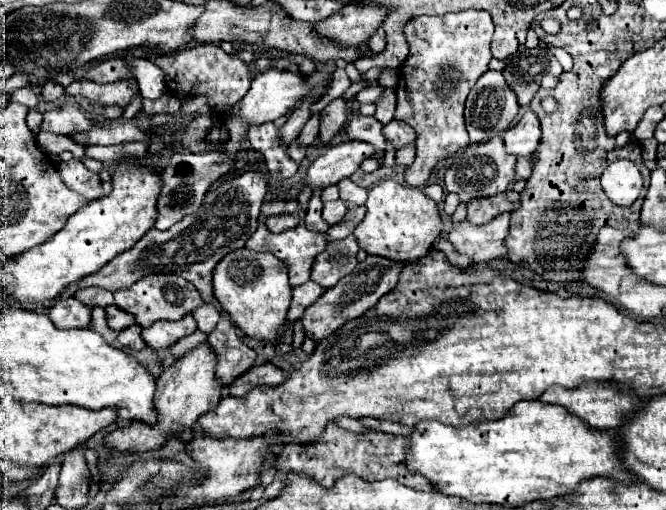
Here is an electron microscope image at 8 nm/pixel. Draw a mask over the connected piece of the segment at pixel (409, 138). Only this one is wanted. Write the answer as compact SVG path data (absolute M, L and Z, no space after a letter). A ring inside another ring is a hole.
M390 120L386 126L384 126L384 136L386 140L390 140L394 144L394 148L402 148L406 144L412 144L416 140L416 132L406 124L406 122L396 122L396 120Z

